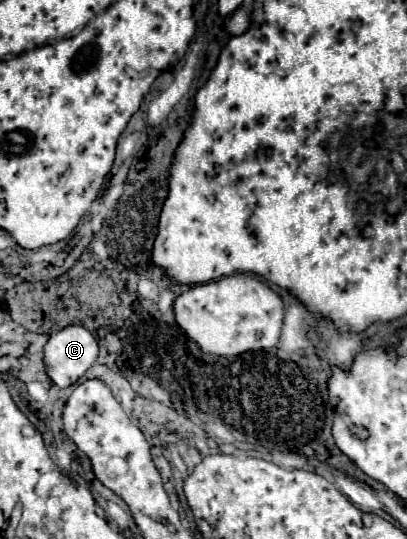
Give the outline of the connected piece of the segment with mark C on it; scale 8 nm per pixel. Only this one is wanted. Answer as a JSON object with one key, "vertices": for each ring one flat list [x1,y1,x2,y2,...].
{"vertices":[[66,326,54,332,44,346,46,372,60,388,78,382,96,358,98,342,84,326]]}

